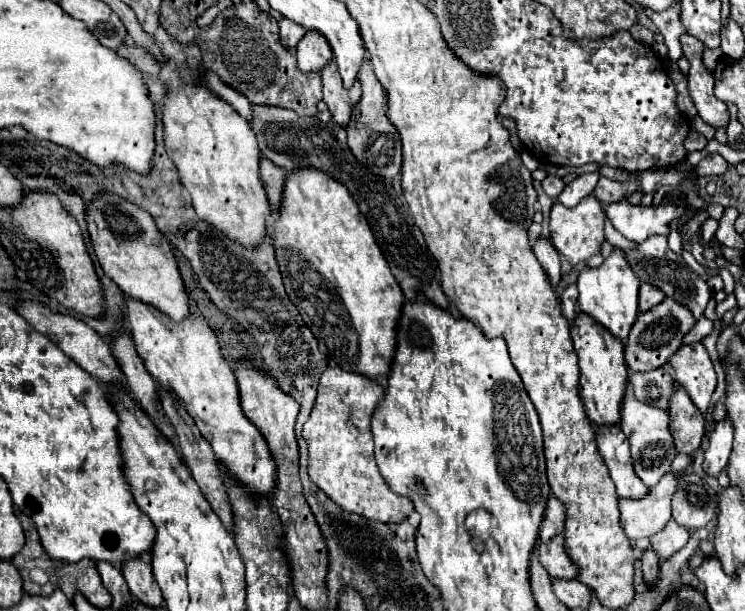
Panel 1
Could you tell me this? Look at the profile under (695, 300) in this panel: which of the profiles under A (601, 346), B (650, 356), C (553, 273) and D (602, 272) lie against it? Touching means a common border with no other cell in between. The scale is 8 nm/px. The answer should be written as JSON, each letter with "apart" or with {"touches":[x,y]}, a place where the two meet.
{"A":"apart","B":{"touches":[682,305]},"C":"apart","D":{"touches":[632,266]}}

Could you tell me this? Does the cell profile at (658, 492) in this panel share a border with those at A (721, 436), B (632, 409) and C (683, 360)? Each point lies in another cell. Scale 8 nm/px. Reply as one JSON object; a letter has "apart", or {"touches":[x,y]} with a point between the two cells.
{"A":"apart","B":{"touches":[659,479]},"C":"apart"}

